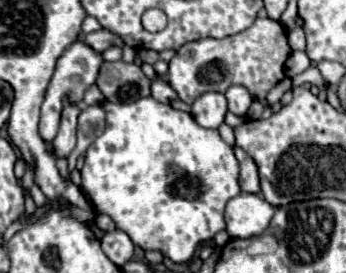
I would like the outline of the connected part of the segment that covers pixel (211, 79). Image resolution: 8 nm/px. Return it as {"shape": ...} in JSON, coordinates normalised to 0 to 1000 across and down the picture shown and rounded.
{"shape":[[[740,70],[728,99],[647,143],[578,143],[526,165],[503,216],[486,231],[486,304],[514,355],[555,385],[584,341],[630,333],[647,341],[671,311],[705,311],[728,348],[769,377],[769,341],[821,289],[821,223],[838,201],[827,150],[827,106],[803,77]]]}

